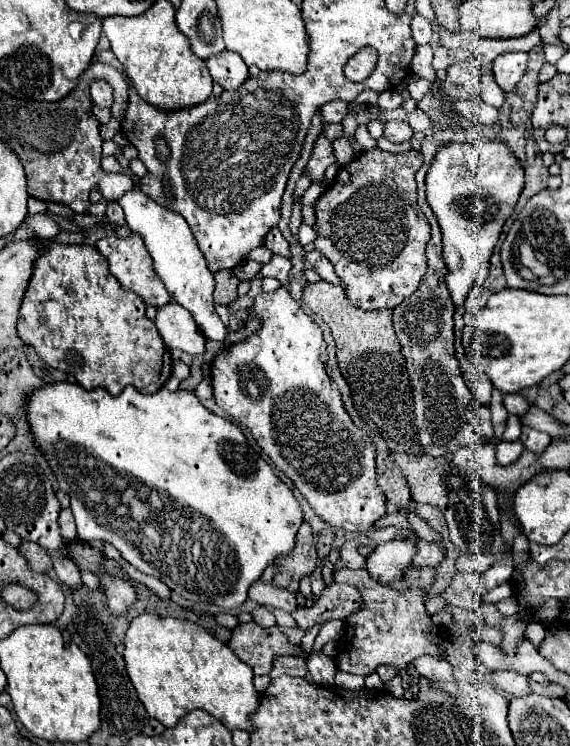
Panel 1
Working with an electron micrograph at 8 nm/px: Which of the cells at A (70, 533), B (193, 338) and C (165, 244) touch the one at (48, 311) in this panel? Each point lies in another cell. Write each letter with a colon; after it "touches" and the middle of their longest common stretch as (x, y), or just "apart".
A: apart
B: touches (160, 335)
C: apart

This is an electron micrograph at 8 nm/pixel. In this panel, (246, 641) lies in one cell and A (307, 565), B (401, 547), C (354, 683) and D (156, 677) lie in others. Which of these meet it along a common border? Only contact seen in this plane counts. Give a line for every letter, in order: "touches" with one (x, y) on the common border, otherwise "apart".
A: apart
B: apart
C: apart
D: touches (240, 659)

